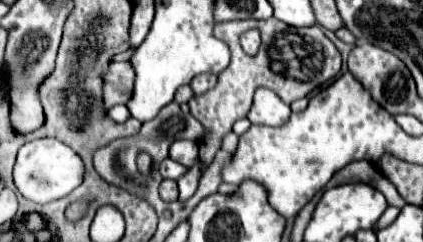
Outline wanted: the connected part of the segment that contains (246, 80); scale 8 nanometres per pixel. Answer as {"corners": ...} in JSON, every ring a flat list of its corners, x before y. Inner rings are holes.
{"corners":[[275,17,265,19,265,21,249,21,247,19,247,21,219,23,219,25,215,25,213,35,229,45,231,63,227,65,225,71,221,71,217,75,217,85,213,89,209,89,203,95,195,95,187,103,189,113,193,117,197,117,209,131,207,137,199,143,199,157,205,163,213,161,215,153,219,151,221,137,227,131,231,131,233,123,237,119,247,117,251,103,253,103,253,93,257,87,267,87,267,89,275,91,289,105,301,97,307,97,315,87,321,87,323,83,331,81,341,69,341,55,339,55,337,47,325,37,325,33,321,31,319,25,305,27,305,31,301,35,297,29,277,21],[253,27,259,27,263,43,261,43,259,53,255,57,249,57,243,53,243,49,239,45,239,35],[309,37,311,37,311,43,309,43],[295,61,297,61,297,67,295,67,295,77,293,77,287,71,289,71,291,63,295,63]]}

